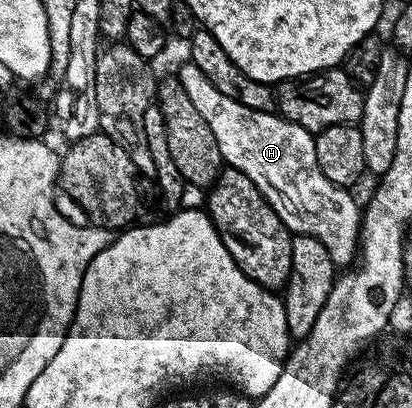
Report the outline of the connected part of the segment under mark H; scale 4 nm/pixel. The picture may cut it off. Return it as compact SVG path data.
M183 63L176 70L176 76L184 91L188 91L188 99L192 99L196 111L200 111L208 127L212 127L212 135L216 135L216 143L220 143L223 162L229 168L239 169L252 179L252 183L256 183L291 234L303 233L320 239L320 243L328 247L328 255L335 266L353 266L360 253L360 205L354 202L349 188L334 185L328 175L320 171L316 163L315 134L287 121L277 112L252 111L244 107L244 103L236 103L236 99L220 95L220 91L204 79L204 71L200 71L200 67Z

